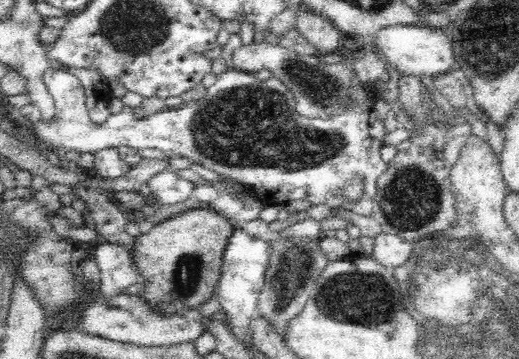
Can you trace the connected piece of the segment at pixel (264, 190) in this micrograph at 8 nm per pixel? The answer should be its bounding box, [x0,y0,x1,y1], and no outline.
[28,67,388,218]

